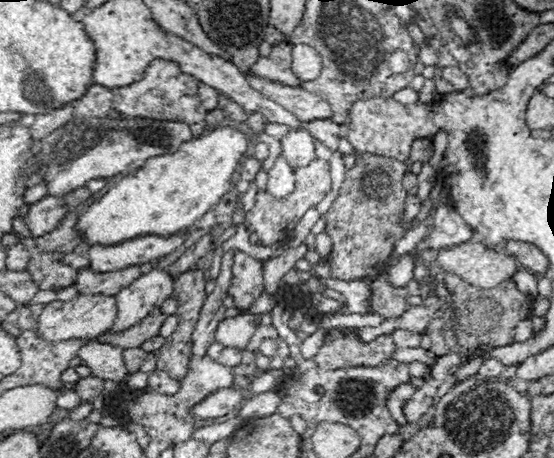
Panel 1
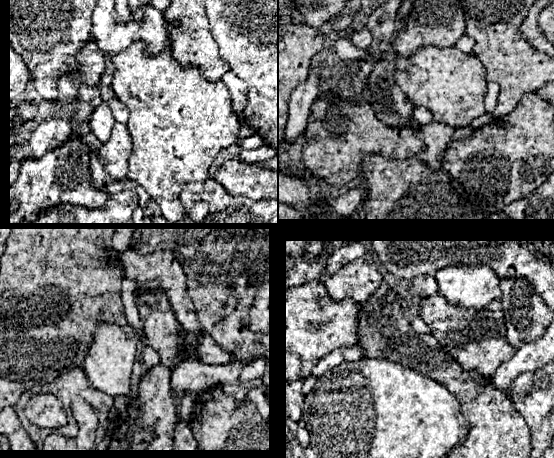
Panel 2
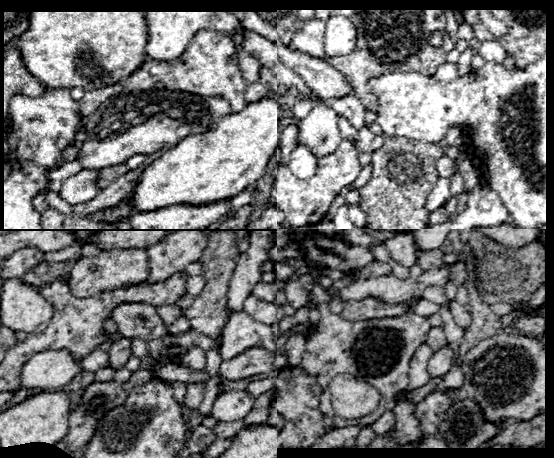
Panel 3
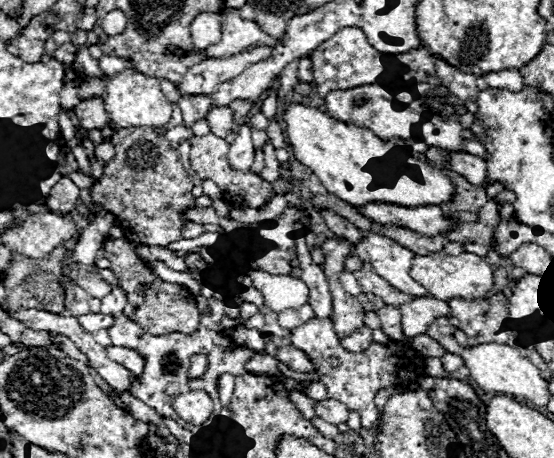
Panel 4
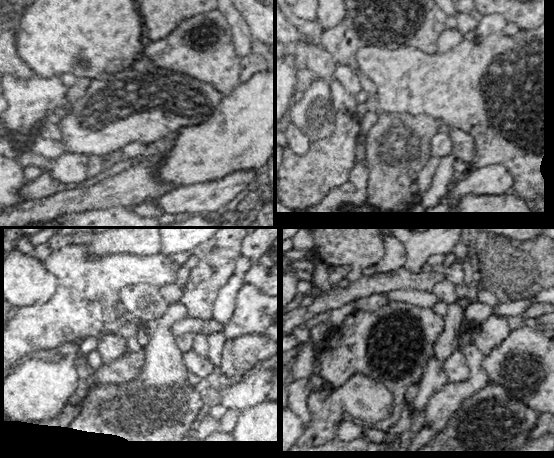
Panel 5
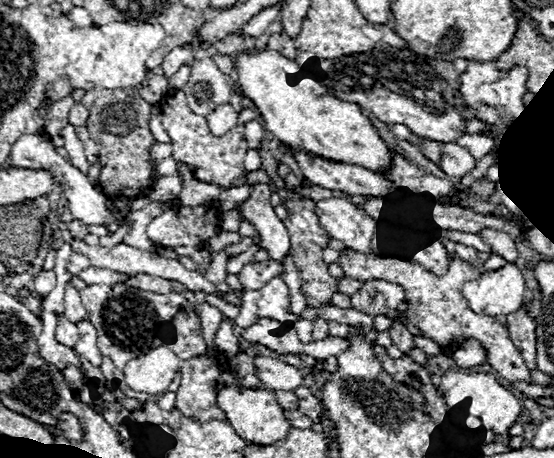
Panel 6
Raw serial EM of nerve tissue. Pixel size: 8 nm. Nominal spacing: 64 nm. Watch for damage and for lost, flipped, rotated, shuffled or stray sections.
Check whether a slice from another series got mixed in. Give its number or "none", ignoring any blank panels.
2

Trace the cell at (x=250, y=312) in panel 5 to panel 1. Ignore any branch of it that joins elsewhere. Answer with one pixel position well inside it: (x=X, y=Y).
(x=166, y=420)

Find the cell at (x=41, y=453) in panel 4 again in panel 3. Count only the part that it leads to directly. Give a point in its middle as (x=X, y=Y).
(x=526, y=435)

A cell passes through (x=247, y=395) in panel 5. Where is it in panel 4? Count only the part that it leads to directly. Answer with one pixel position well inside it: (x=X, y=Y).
(x=332, y=412)

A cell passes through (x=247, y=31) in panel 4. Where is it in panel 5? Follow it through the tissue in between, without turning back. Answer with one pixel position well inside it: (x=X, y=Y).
(x=305, y=9)

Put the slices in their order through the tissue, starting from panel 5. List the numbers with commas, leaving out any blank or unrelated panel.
5, 6, 3, 1, 4

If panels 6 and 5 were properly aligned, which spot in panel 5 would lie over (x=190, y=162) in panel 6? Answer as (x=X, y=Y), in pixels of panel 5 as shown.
(x=325, y=184)

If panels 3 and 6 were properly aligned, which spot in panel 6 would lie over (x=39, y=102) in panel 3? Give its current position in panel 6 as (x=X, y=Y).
(x=500, y=76)

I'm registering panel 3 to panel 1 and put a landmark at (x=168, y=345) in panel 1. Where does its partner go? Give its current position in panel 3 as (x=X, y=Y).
(x=200, y=304)

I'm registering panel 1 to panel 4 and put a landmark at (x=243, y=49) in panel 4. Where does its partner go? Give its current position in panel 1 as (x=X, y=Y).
(x=270, y=83)

